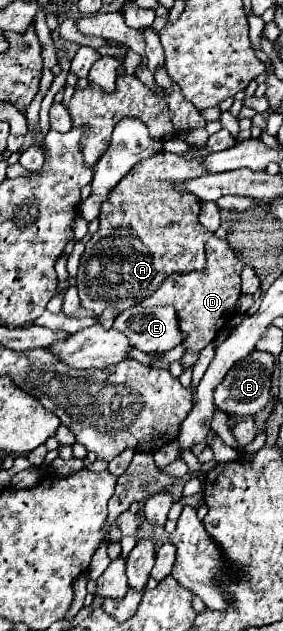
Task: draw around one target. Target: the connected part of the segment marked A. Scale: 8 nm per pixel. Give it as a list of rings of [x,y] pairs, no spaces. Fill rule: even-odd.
[[[161,152],[147,160],[141,160],[111,192],[109,200],[103,202],[99,214],[99,230],[85,244],[85,252],[81,256],[81,264],[77,270],[77,288],[81,306],[91,310],[93,314],[101,314],[103,310],[127,310],[131,306],[141,304],[149,298],[171,274],[189,274],[193,270],[205,268],[205,244],[213,236],[213,232],[205,230],[199,224],[201,202],[193,198],[189,192],[177,192],[175,182],[189,182],[191,178],[207,174],[201,158],[185,158],[173,152]]]

